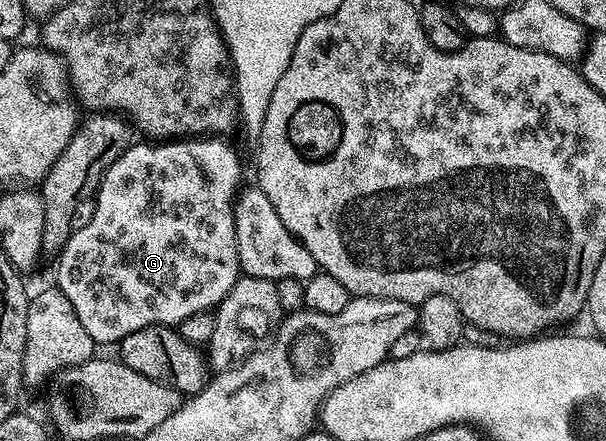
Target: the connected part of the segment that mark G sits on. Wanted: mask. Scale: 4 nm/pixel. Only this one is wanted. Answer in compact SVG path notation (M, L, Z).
M177 138L171 142L140 142L125 148L123 154L106 170L100 180L100 187L94 197L96 205L94 214L86 226L75 229L66 246L59 254L56 264L55 287L59 288L66 298L70 298L70 306L74 306L74 314L78 314L78 322L86 326L86 334L95 340L97 345L115 345L126 338L126 334L134 334L134 330L142 330L151 324L167 324L179 326L184 319L198 312L215 309L226 298L234 282L242 275L238 246L234 234L234 216L232 205L238 192L236 186L240 182L240 160L234 149L224 138Z

